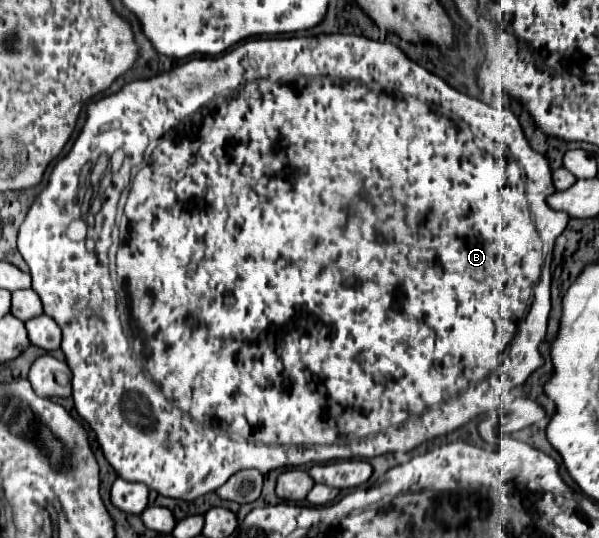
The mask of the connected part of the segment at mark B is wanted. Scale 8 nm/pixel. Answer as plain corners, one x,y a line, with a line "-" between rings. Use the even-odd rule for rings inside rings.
341,33
255,39
221,57
191,59
155,77
131,81
117,93
91,103
87,113
89,119
71,151
55,165
47,187
31,205
19,229
17,245
31,269
33,289
43,301
45,313
63,331
61,349
73,371
75,409
97,433
105,459
113,465
119,477
145,483
163,497
195,501
201,495
217,491
241,469
259,469
265,475
279,467
299,467
355,457
371,459
395,451
407,453
429,439
463,427
477,415
497,411
495,407
501,407
505,389
509,391
523,385
527,377
543,365
539,343
545,337
551,311
553,247
555,239
565,231
571,219
567,213
547,205
547,197
555,193
549,161
545,155
531,149
519,119
509,109
497,109
455,91
443,79
411,61
399,47
-
161,137
163,139
155,147
149,163
133,179
119,227
119,295
127,299
131,315
131,333
125,335
117,313
117,293
109,275
107,251
111,247
111,225
115,223
115,209
121,194
131,183
131,167
139,165
147,145
-
117,149
125,153
125,161
123,167
113,173
113,195
97,213
97,227
101,229
97,245
93,251
87,251
85,241
75,243
65,235
69,221
77,219
81,211
79,175
85,165
93,167
99,155
111,155

